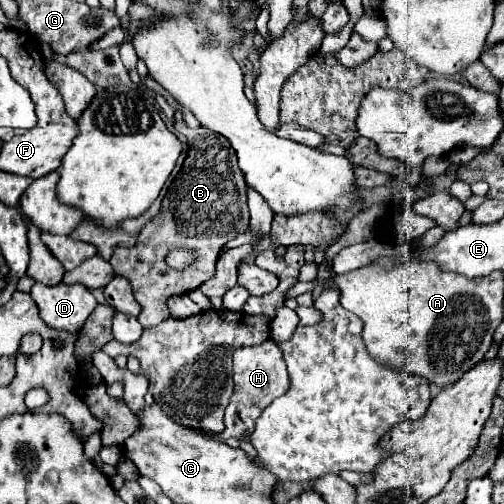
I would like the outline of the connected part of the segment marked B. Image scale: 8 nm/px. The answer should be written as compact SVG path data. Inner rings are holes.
M203 127L199 129L181 129L181 133L187 137L187 157L183 161L181 171L177 173L177 177L173 179L171 187L167 189L165 197L163 197L163 211L159 211L139 233L137 243L127 249L127 247L117 247L117 251L111 257L111 267L115 271L115 275L121 275L125 279L131 281L133 285L133 293L137 303L141 305L141 315L137 317L137 321L143 327L155 327L161 321L165 321L169 317L169 307L167 307L167 299L171 299L173 295L183 295L189 293L193 289L197 289L201 283L205 283L209 277L215 275L215 265L219 259L219 251L223 249L223 245L231 239L235 239L239 235L239 221L243 219L243 229L249 225L249 209L247 209L247 185L245 179L241 175L241 169L237 165L237 155L233 151L233 147L229 145L229 141L225 141L225 137L213 133L213 131L205 131ZM171 249L189 249L195 251L197 255L197 263L187 265L185 269L177 271L177 273L167 273L167 263L165 257Z

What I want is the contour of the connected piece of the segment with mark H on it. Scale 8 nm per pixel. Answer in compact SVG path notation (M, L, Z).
M265 341L261 345L253 347L237 347L233 351L233 395L229 399L229 407L225 411L225 431L217 433L217 441L227 441L229 437L241 439L245 437L249 441L255 421L261 415L261 411L275 399L285 395L289 389L289 375L285 369L285 361L281 357L281 351L275 341Z

